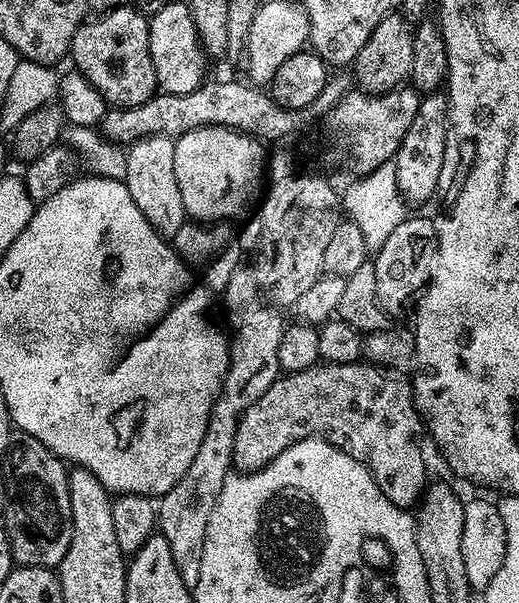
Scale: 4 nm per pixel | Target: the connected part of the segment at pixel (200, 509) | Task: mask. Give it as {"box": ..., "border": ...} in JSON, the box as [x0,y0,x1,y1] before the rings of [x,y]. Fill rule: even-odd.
{"box":[157,304,285,587],"border":[[[252,304],[240,312],[243,314],[239,317],[235,337],[233,333],[229,341],[229,360],[227,373],[223,376],[223,388],[215,399],[215,406],[211,408],[209,423],[205,427],[205,439],[201,439],[197,459],[193,459],[189,471],[185,471],[183,478],[163,494],[157,505],[158,532],[169,543],[169,551],[173,551],[173,563],[181,579],[189,587],[194,587],[199,578],[209,515],[213,515],[223,480],[233,465],[239,418],[281,376],[277,347],[281,343],[285,320],[277,310],[270,309],[275,307],[259,304]]]}

